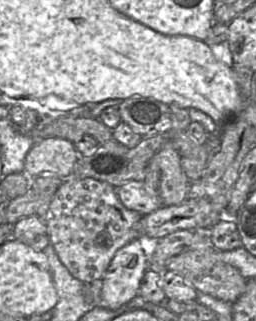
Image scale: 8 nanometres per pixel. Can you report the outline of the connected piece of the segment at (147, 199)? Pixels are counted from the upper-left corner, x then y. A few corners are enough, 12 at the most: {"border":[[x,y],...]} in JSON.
{"border":[[144,181],[117,189],[121,203],[146,216],[161,208]]}

